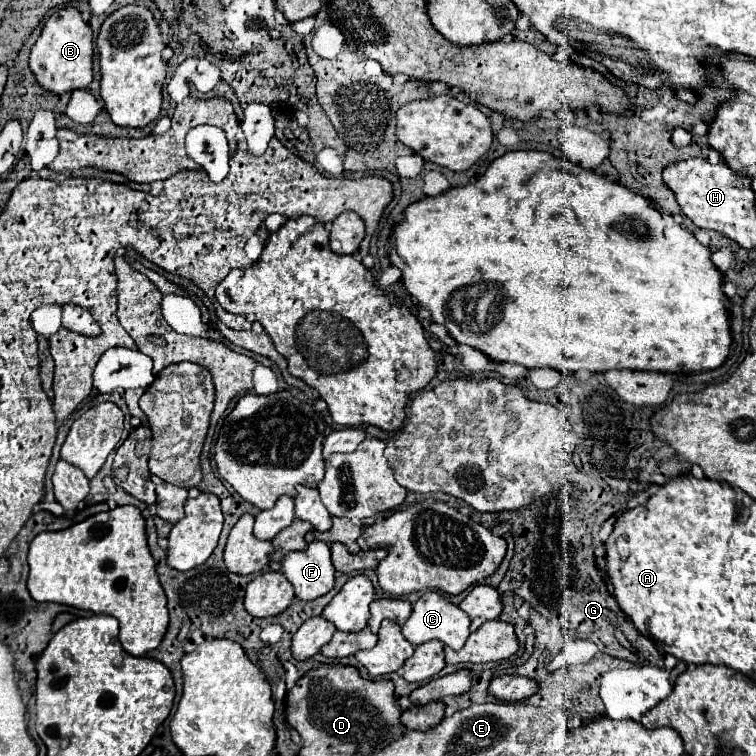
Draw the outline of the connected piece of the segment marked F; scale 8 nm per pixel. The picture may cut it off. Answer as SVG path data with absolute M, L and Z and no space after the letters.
M312 542L304 552L288 552L282 560L282 574L288 576L300 600L314 600L334 588L334 566L330 546Z

